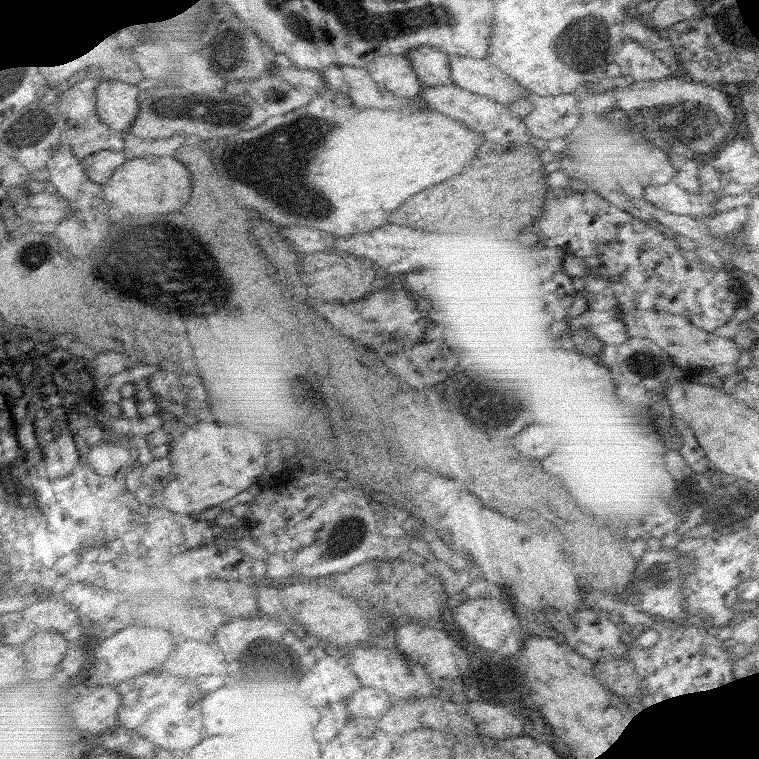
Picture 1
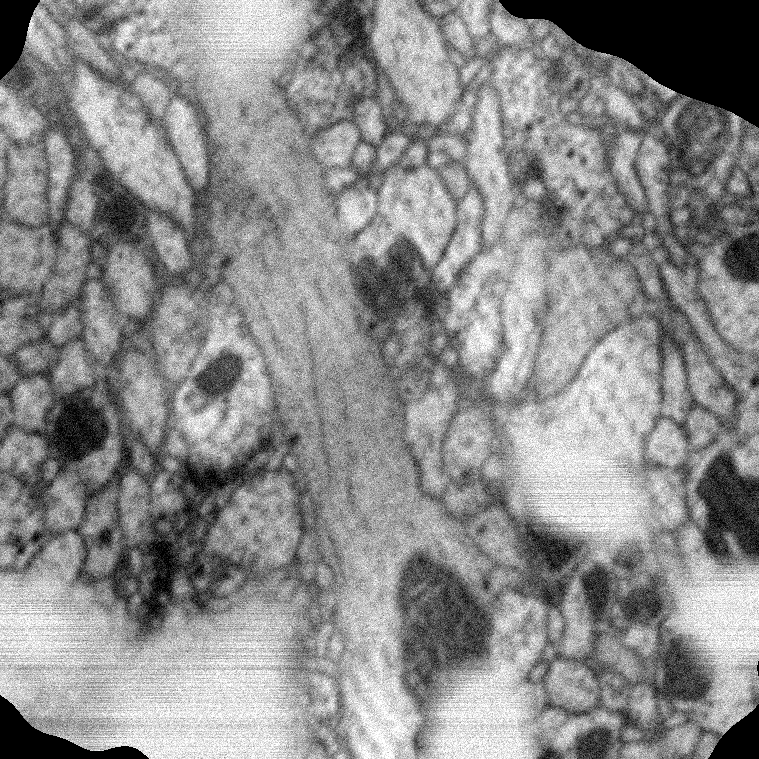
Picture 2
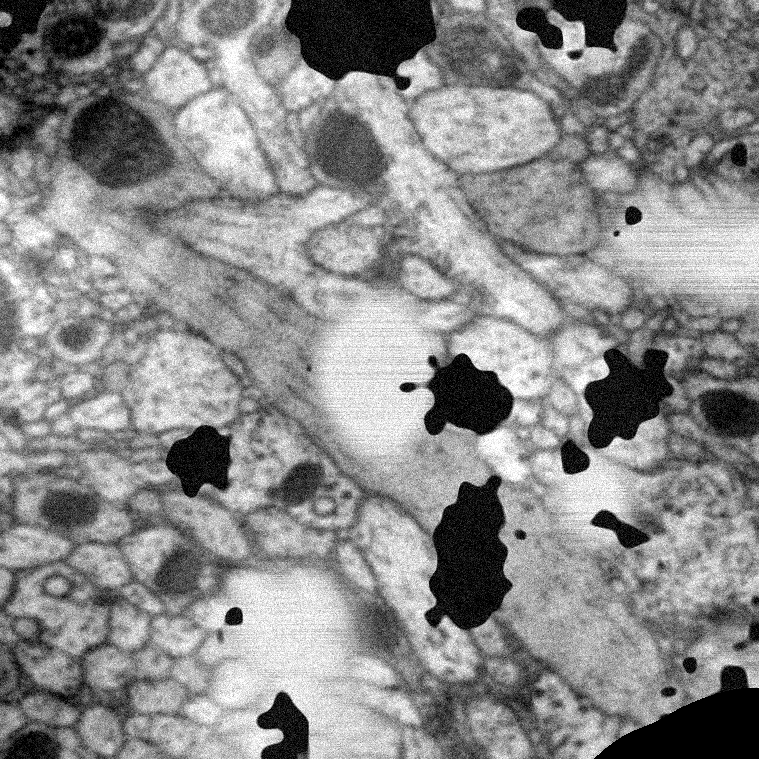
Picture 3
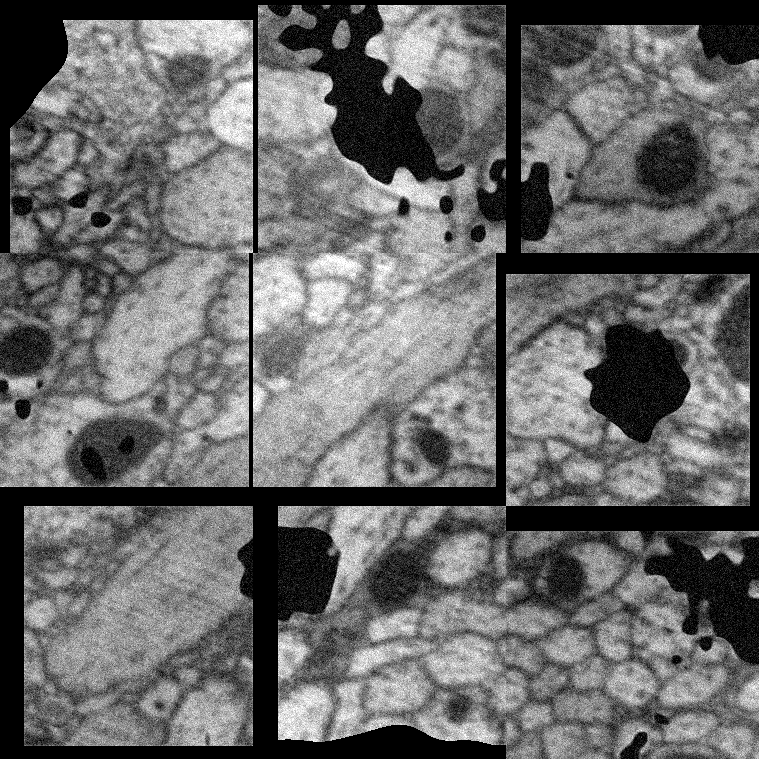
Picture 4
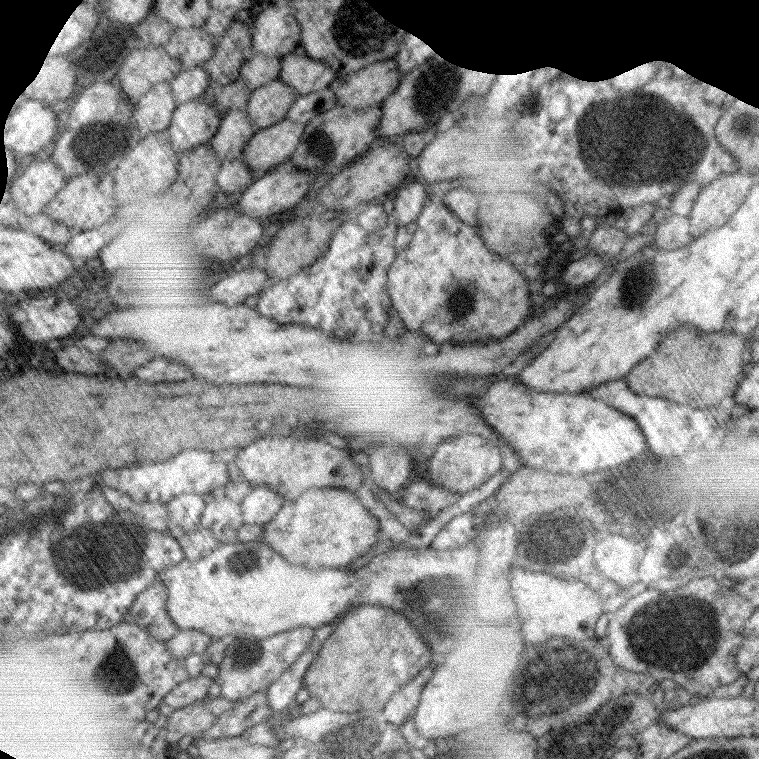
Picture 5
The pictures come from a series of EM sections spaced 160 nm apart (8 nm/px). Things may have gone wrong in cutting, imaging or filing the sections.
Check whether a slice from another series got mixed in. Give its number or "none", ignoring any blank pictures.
none

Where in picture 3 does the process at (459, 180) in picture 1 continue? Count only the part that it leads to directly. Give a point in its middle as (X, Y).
(547, 206)

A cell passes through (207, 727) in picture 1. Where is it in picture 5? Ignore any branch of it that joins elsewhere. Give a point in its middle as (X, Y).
(301, 73)

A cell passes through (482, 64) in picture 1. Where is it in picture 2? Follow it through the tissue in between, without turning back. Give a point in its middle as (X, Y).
(709, 389)

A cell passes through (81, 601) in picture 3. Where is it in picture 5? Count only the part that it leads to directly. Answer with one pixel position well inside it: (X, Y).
(365, 20)

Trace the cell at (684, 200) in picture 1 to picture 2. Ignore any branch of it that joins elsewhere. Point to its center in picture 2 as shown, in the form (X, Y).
(626, 143)

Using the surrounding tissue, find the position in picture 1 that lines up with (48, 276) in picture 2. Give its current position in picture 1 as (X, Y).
(403, 725)

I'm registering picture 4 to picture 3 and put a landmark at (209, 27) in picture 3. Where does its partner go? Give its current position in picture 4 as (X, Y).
(577, 41)

